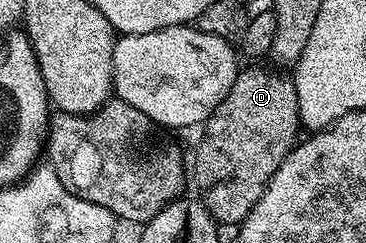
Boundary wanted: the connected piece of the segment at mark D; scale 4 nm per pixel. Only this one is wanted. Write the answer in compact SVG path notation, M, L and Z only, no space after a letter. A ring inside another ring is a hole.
M249 64L237 75L231 92L213 109L210 118L205 119L200 131L201 143L197 146L197 163L192 163L191 174L197 177L197 186L201 189L200 201L204 202L214 222L222 227L233 226L245 221L263 196L271 176L283 164L283 160L298 141L301 117L297 111L297 93L292 77L285 78L280 69L264 70L261 64Z

